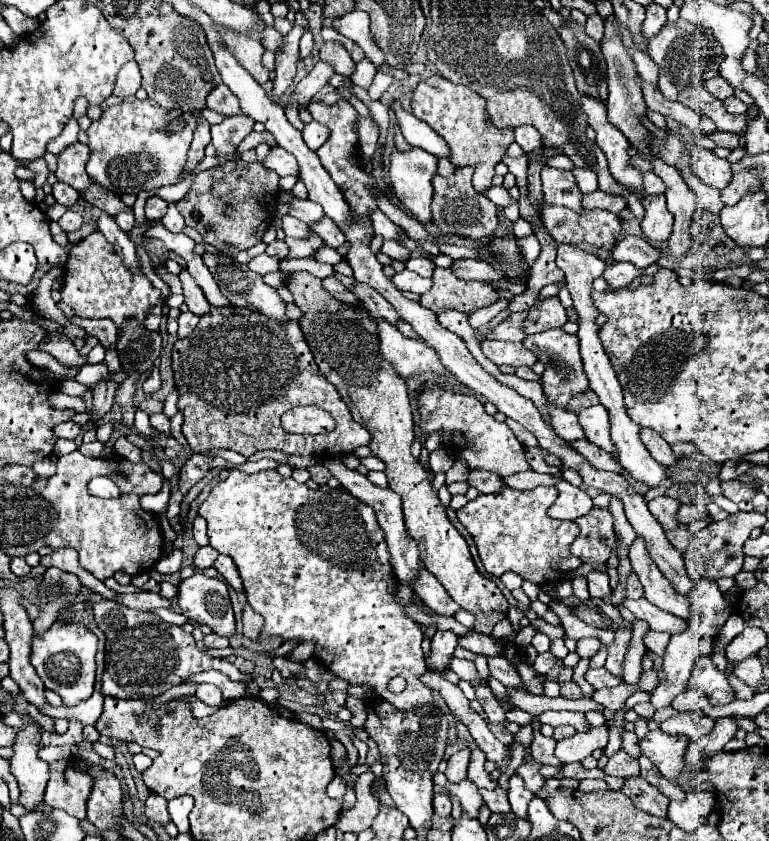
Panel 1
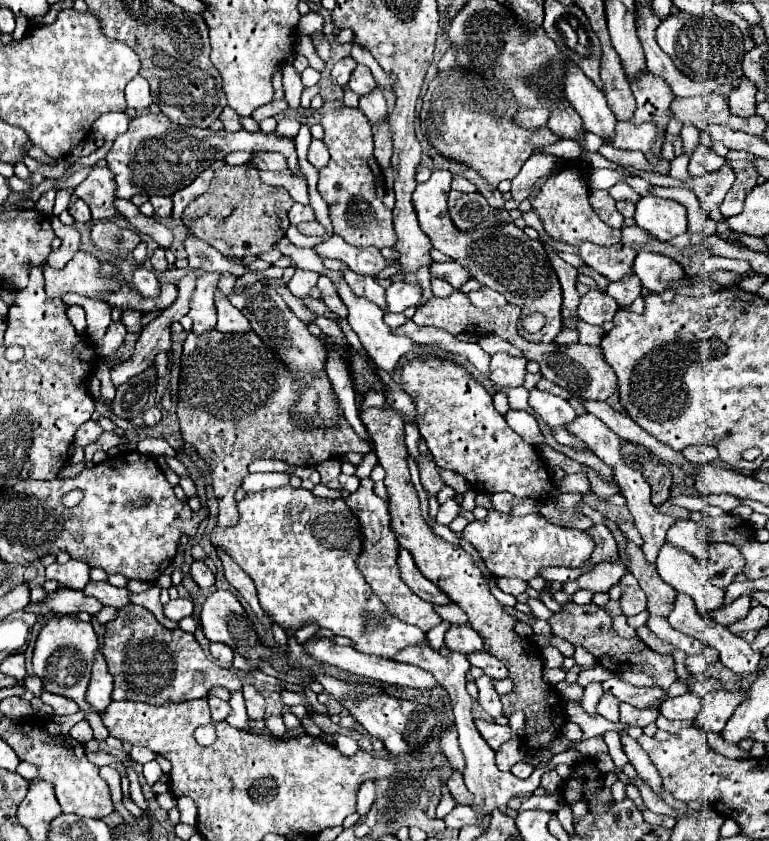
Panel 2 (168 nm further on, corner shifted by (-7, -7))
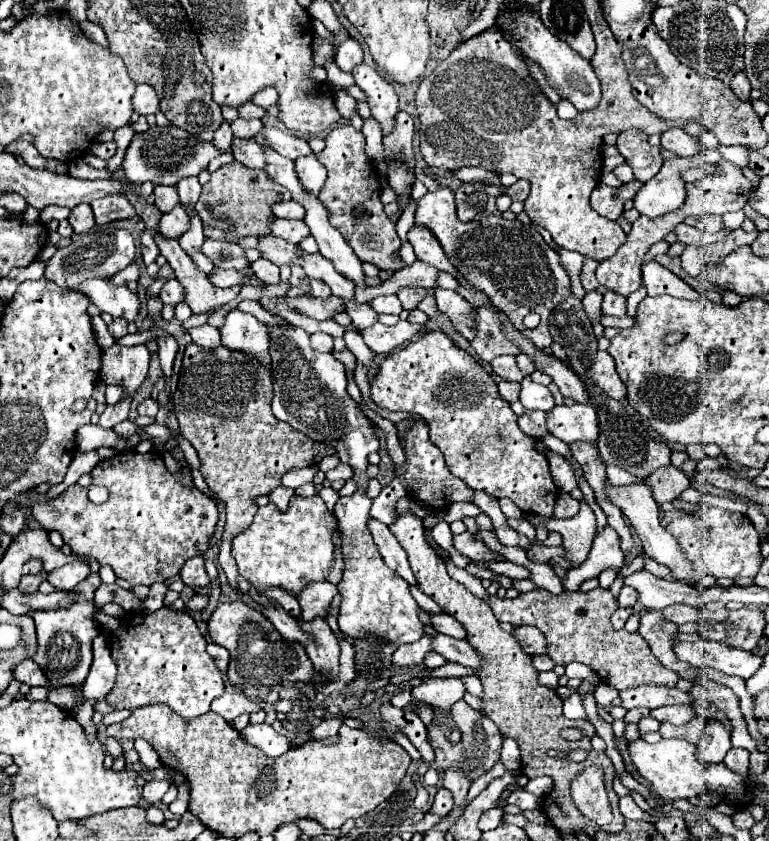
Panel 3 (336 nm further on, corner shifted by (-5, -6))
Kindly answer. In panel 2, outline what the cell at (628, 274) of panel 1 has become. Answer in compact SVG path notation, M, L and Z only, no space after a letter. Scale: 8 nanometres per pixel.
M626 276L624 280L618 282L610 282L608 284L608 296L612 296L620 306L630 306L638 296L640 296L642 284L638 280L638 276Z

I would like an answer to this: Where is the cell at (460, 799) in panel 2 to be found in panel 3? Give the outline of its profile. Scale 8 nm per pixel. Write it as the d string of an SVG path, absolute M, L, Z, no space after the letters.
M442 787L442 789L436 793L434 805L432 805L430 811L436 813L436 815L448 815L450 809L452 809L452 793L450 793L448 789Z

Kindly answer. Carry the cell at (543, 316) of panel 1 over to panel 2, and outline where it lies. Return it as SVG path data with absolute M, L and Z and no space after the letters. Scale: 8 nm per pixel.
M436 170L428 182L416 186L412 194L412 204L418 214L420 228L432 240L432 246L442 254L450 256L454 262L470 268L472 278L482 282L484 286L498 290L510 304L518 304L522 308L522 318L540 312L546 318L544 330L530 334L518 321L518 334L528 342L552 342L562 330L562 290L558 284L558 276L550 268L550 260L544 252L544 244L540 240L530 240L524 230L514 224L494 226L480 232L460 232L454 228L454 222L448 216L446 196L450 192L452 174L448 170Z

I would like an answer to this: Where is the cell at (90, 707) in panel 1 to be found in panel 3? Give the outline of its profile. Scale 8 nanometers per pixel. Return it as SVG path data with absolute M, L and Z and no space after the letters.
M104 635L94 639L94 663L84 681L84 699L104 699L116 679L116 663L110 657L110 643Z

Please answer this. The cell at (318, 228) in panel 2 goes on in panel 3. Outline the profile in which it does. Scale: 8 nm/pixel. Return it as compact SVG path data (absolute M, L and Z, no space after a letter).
M272 217L270 223L268 223L270 231L290 243L300 243L304 237L310 235L308 231L308 225L304 221L292 221L292 219L278 219L278 217Z

